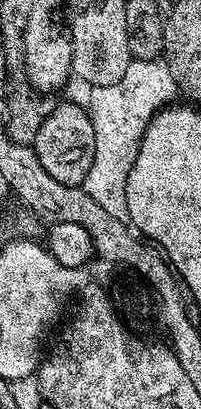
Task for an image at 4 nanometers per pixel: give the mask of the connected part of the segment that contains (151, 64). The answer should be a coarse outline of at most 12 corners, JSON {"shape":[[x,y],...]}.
{"shape":[[163,58],[92,88],[82,187],[124,220],[124,179],[152,117],[177,99]]}

